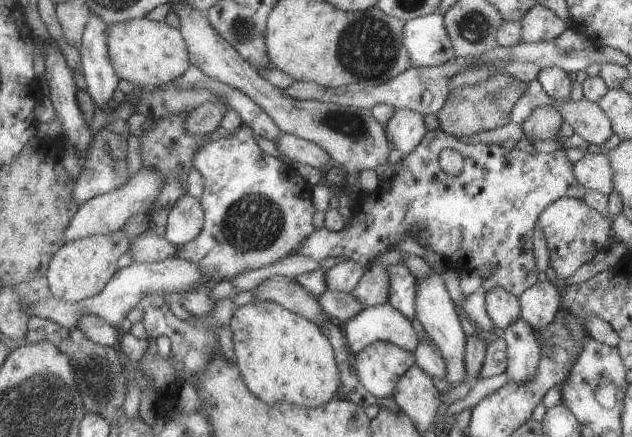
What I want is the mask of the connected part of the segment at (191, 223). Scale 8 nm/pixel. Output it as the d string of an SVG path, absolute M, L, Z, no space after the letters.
M186 193L169 211L166 241L182 245L192 241L204 227L205 213L199 199Z

